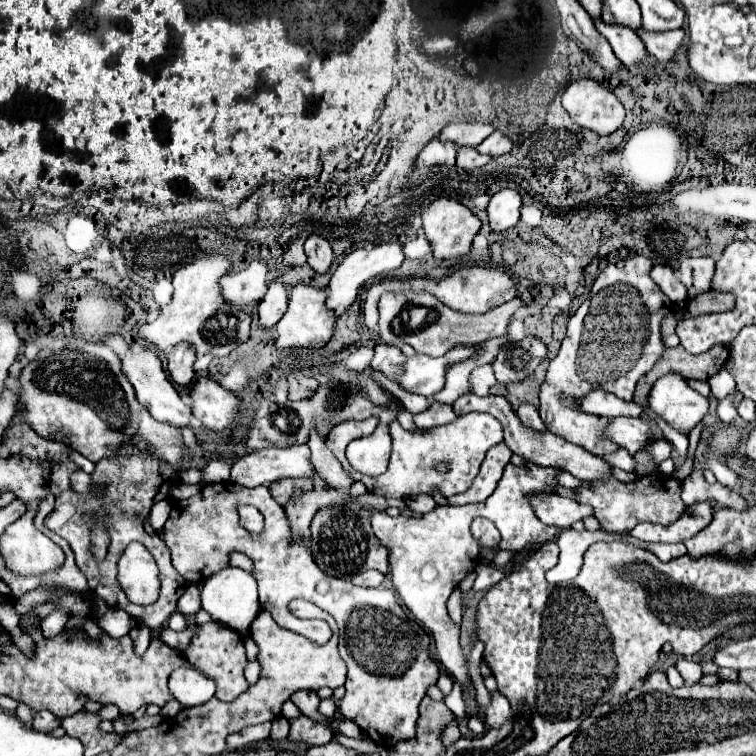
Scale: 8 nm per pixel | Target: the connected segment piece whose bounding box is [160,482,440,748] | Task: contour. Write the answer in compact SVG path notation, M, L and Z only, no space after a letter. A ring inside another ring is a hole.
M234 482L208 484L200 494L176 502L160 534L166 548L172 552L174 568L190 584L198 584L202 578L208 578L226 566L230 552L236 550L246 554L254 562L252 576L258 582L262 608L272 614L278 626L302 634L314 644L323 645L329 640L331 630L328 624L316 619L294 618L288 612L288 602L304 598L332 614L340 630L340 654L348 666L344 684L346 694L340 700L338 712L342 718L354 720L378 746L390 748L396 746L396 742L414 738L423 693L436 683L440 674L438 664L428 656L428 632L418 622L410 620L392 590L358 588L348 580L324 574L314 564L310 550L302 544L292 544L290 536L288 518L266 486L244 488ZM240 504L252 504L264 514L266 524L262 534L252 534L238 524Z

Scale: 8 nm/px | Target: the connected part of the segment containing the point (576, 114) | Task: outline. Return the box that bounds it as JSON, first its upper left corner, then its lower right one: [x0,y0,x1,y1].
[562,78,624,136]

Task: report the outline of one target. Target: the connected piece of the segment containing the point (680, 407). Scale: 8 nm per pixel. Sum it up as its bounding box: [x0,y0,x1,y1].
[648,374,708,434]

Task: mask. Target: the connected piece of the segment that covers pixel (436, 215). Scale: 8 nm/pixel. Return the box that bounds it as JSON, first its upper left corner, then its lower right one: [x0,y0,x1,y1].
[422,198,482,260]

